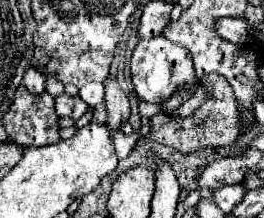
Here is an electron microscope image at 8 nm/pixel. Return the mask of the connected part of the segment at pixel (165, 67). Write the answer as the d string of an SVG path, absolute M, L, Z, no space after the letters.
M155 36L151 40L141 40L137 48L133 50L133 56L141 56L141 60L131 60L131 74L133 84L139 100L161 104L165 98L173 96L181 86L189 86L189 92L197 86L197 76L193 70L193 62L189 58L189 52L183 46L177 46L175 42L167 40L165 36Z

